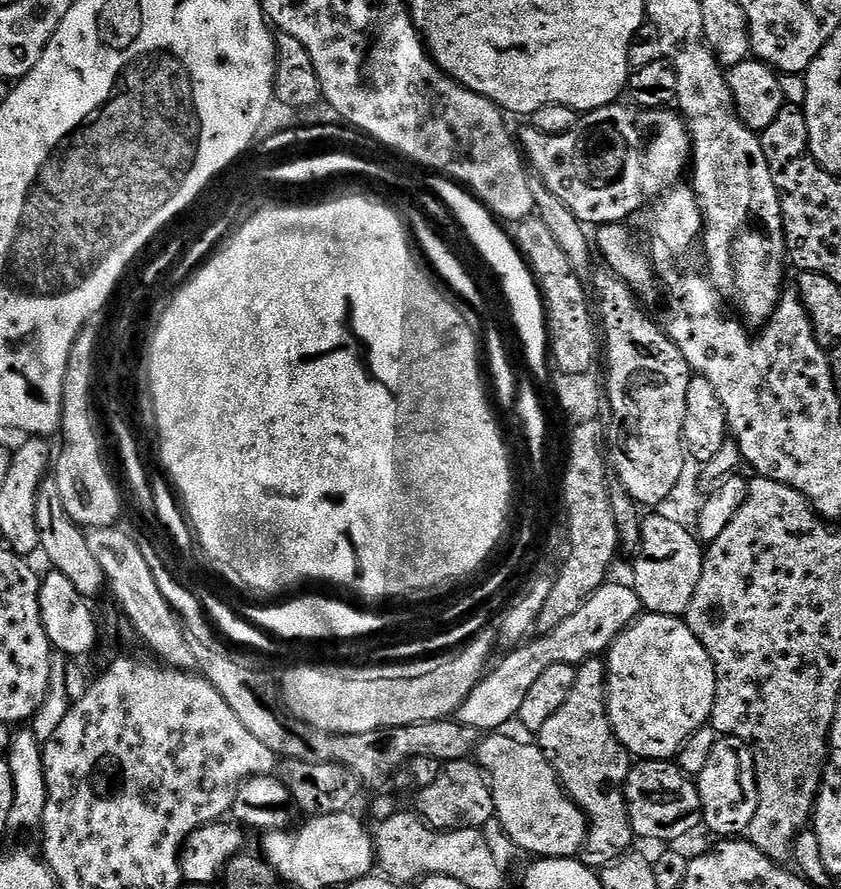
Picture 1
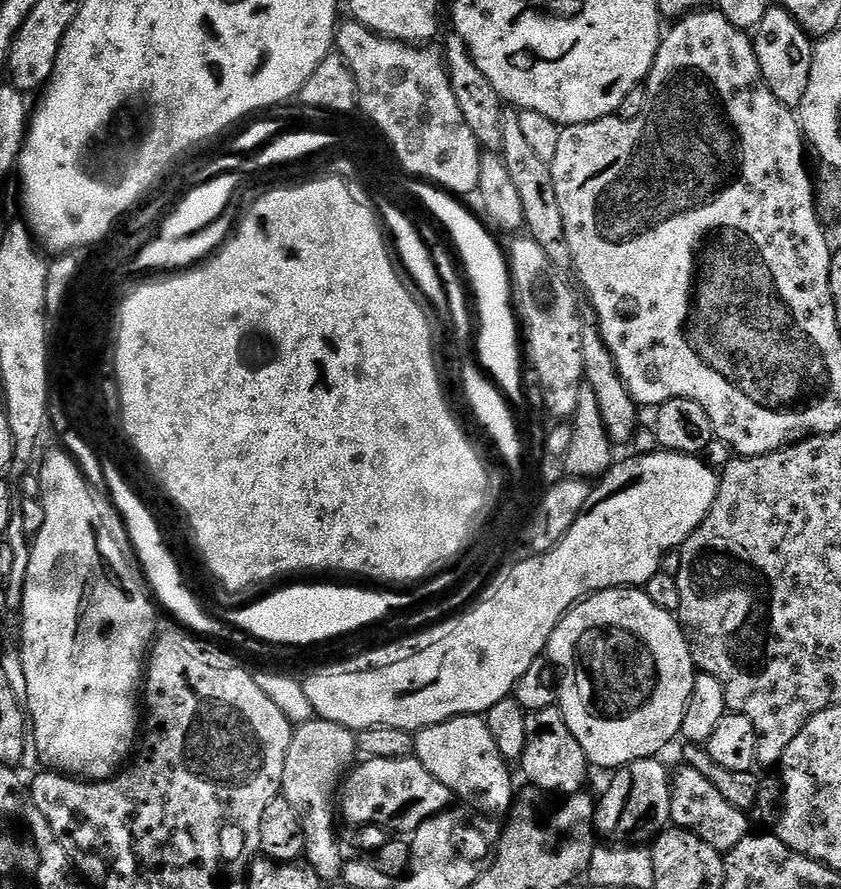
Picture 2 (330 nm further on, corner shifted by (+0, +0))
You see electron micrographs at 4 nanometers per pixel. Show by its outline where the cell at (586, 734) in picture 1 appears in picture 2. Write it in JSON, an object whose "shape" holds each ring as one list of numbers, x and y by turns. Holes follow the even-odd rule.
{"shape":[[559,707,527,713,525,724,525,752,519,758,518,767,524,771,527,783,541,793,553,792,554,795,560,796,559,798,585,791,584,783,588,780,590,765,582,746,578,746,578,738,570,734,570,726,566,726]]}

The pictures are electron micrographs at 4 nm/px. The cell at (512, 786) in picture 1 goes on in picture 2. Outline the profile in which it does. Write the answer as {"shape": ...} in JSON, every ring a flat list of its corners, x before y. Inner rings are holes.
{"shape":[[483,715,455,716,441,724,421,728,415,737,414,758,422,762,422,766,426,766,442,786,449,788,457,801,488,818,496,818,492,816,511,809,517,799,518,788,516,792,512,785,512,772,508,769,509,761,495,745]]}

